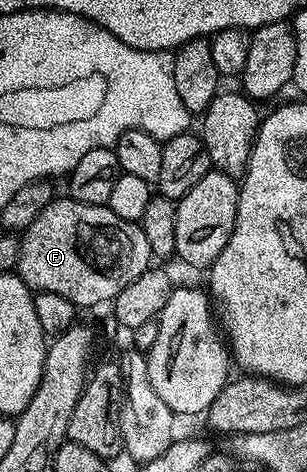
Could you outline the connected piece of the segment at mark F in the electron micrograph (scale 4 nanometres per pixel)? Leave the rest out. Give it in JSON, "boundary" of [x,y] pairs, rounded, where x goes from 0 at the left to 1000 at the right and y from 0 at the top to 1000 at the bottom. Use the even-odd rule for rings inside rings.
{"boundary":[[[228,417],[202,419],[166,424],[147,443],[134,443],[134,460],[121,460],[121,468],[107,468],[107,477],[72,492],[55,581],[104,619],[186,621],[257,655],[309,650],[319,642],[358,644],[381,621],[420,604],[420,595],[446,595],[446,587],[459,587],[459,578],[495,564],[485,511],[472,511],[472,494],[453,472],[423,472],[381,460],[381,451],[342,434],[319,439]]]}

